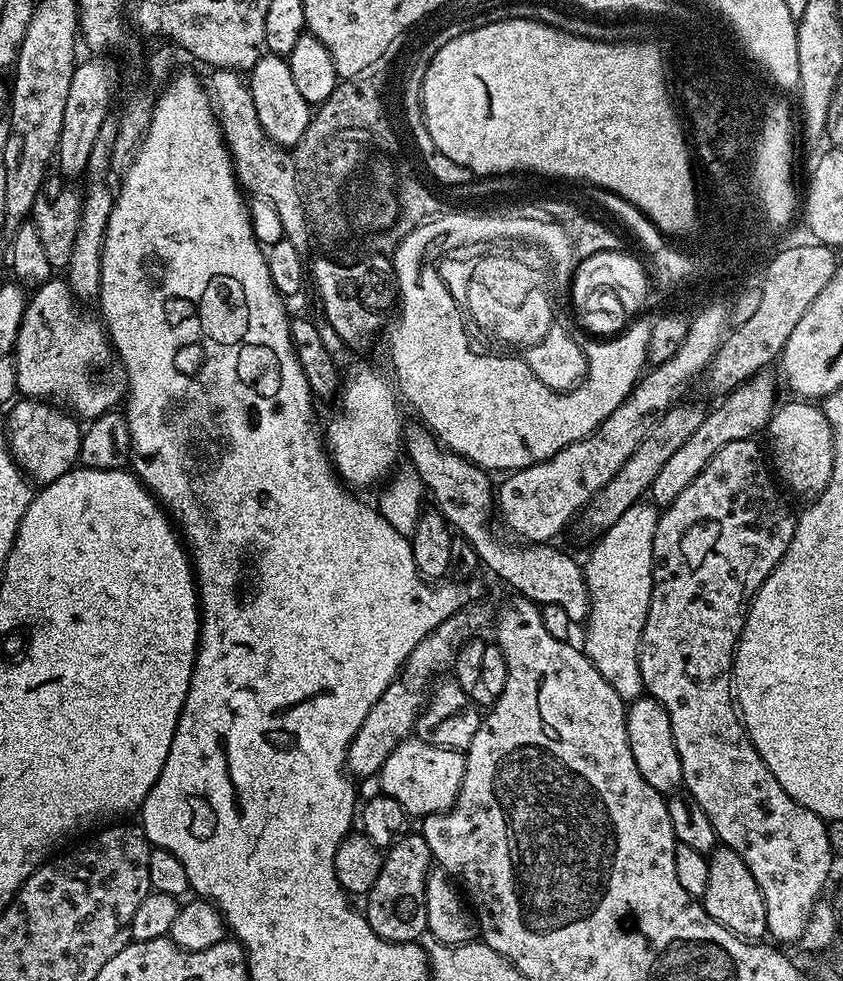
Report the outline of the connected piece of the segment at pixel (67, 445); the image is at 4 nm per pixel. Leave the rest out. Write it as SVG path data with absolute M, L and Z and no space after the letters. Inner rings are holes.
M20 398L7 409L8 450L21 472L40 486L62 478L62 474L77 467L80 459L81 421L67 410L59 412L52 404L48 400Z

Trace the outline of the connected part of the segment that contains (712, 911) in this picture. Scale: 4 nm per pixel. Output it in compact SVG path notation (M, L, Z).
M717 846L708 856L708 865L710 866L710 882L706 884L706 894L702 898L708 916L714 918L714 922L726 926L726 930L730 930L735 936L741 936L743 940L763 941L768 930L766 902L746 862L742 862L742 858L734 854L734 850Z

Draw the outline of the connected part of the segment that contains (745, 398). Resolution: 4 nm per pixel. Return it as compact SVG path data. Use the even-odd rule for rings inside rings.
M767 371L757 372L727 393L721 399L724 401L713 412L711 409L705 415L702 426L698 426L698 430L694 430L694 434L690 434L690 438L686 438L686 442L682 442L678 451L665 462L662 470L658 470L650 489L651 503L657 506L672 504L674 498L678 498L678 494L682 494L682 490L686 490L686 486L690 486L690 482L694 482L694 478L698 478L698 474L706 470L706 466L714 458L714 454L722 450L722 446L739 440L751 440L757 435L755 432L763 433L767 429L772 421L772 414L778 407L776 380L768 375Z

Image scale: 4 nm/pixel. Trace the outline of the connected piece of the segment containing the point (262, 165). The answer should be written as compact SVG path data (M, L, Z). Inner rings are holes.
M218 68L209 73L206 76L208 97L212 99L212 107L216 110L216 117L220 119L224 142L232 156L232 168L241 187L249 193L252 191L253 197L272 203L278 219L282 221L284 239L293 244L300 256L307 257L308 251L314 248L314 231L303 206L302 194L299 193L292 152L281 144L274 143L266 130L262 130L262 122L258 122L258 110L254 110L254 98L245 77L239 71Z

